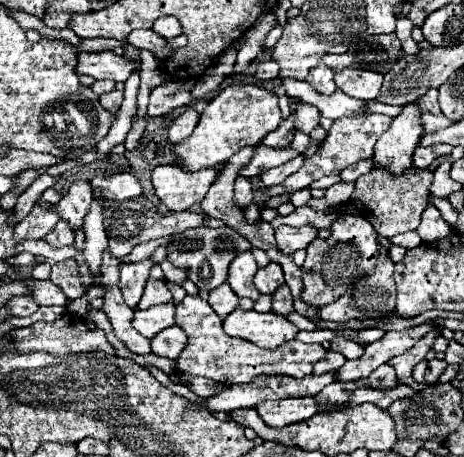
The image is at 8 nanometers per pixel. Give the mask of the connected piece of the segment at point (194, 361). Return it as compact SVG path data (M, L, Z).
M186 296L176 306L176 324L188 336L188 342L178 358L178 368L194 376L206 376L224 386L250 382L258 374L282 374L292 378L304 378L312 374L312 366L326 354L322 344L304 344L298 340L290 340L274 350L266 350L254 346L252 342L232 338L222 330L222 320L216 316L212 306L200 296Z

